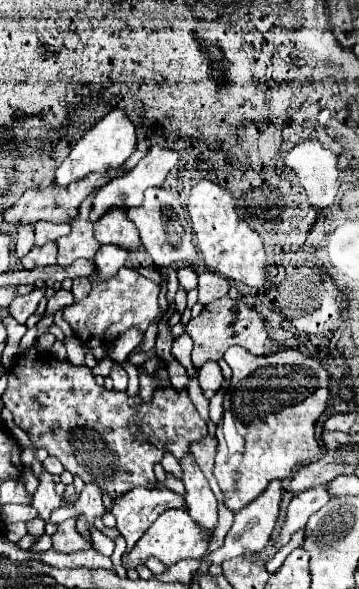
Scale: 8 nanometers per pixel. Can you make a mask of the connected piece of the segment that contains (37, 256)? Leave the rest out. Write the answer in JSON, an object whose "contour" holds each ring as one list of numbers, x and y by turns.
{"contour":[[56,243,34,247,20,263,24,265,24,269,34,269,36,265,54,265,56,263]]}

